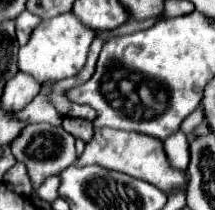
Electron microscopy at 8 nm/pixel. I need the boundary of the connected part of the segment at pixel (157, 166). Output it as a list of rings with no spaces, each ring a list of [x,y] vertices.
[[[110,128],[96,130],[94,138],[86,144],[86,150],[76,160],[76,166],[90,166],[90,164],[98,164],[102,168],[124,172],[128,176],[146,180],[164,192],[178,188],[178,186],[182,188],[188,180],[186,174],[182,174],[180,170],[174,170],[168,164],[162,142],[158,138],[150,138],[144,134],[134,134],[134,132],[124,132],[124,130],[110,130]]]

